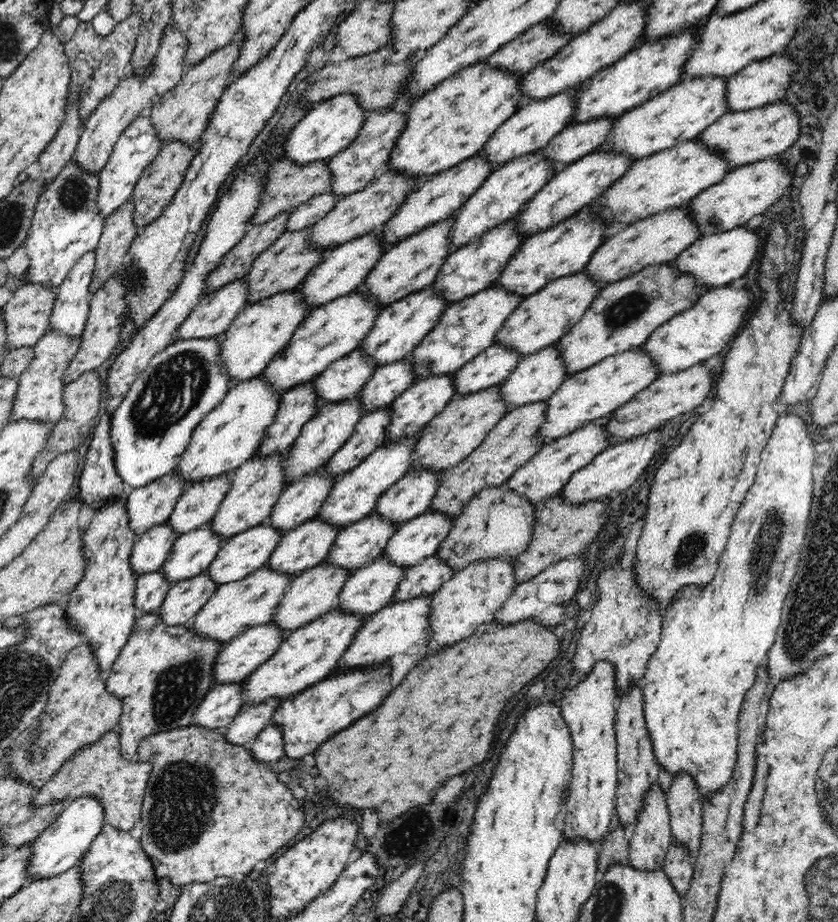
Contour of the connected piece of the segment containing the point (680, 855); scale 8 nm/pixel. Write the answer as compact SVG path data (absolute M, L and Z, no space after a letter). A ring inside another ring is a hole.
M672 844L665 858L663 873L668 877L670 884L675 888L676 894L681 900L686 899L686 892L690 888L694 864L692 856L684 847Z

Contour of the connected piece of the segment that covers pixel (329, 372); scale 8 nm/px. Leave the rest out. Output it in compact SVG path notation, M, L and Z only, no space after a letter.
M358 346L344 358L332 362L315 379L320 404L342 402L358 396L363 387L375 376L379 364Z

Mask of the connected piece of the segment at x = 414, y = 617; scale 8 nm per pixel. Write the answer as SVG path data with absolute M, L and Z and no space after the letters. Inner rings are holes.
M424 594L406 600L392 600L384 608L370 613L365 626L360 628L350 648L344 652L336 670L378 665L392 658L394 654L426 656L429 652L428 646L432 645L430 638L433 636L430 629L430 608L432 608L432 594Z

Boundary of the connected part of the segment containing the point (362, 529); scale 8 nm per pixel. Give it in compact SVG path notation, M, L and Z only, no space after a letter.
M380 513L367 514L340 531L325 560L350 570L371 563L384 553L388 540L396 534L399 525Z

